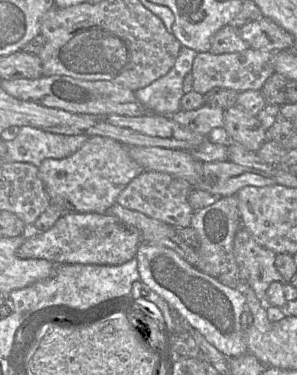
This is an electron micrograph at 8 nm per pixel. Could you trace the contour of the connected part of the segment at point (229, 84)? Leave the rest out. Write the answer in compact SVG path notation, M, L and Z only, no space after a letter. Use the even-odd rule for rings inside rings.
M253 48L236 53L198 53L191 69L193 90L203 95L214 88L233 89L238 93L247 90L261 90L265 82L274 73L276 53Z

